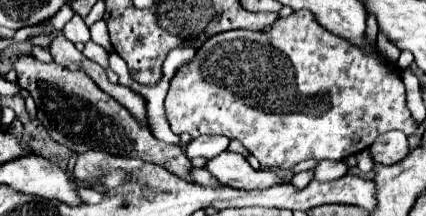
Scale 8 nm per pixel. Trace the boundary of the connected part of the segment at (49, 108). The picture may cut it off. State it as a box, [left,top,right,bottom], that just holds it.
[16,55,190,179]

